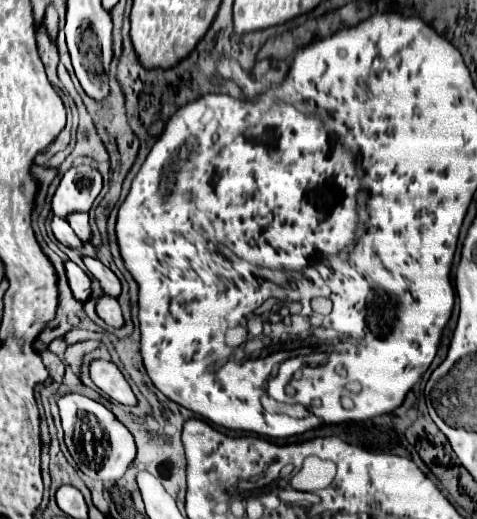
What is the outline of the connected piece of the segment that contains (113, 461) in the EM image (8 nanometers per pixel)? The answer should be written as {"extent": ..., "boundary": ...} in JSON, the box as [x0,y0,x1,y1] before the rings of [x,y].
{"extent":[58,393,136,481],"boundary":[[[68,393],[60,397],[58,409],[62,417],[66,447],[80,471],[92,479],[118,481],[136,457],[136,443],[132,433],[116,419],[116,415],[108,407],[78,393]]]}

